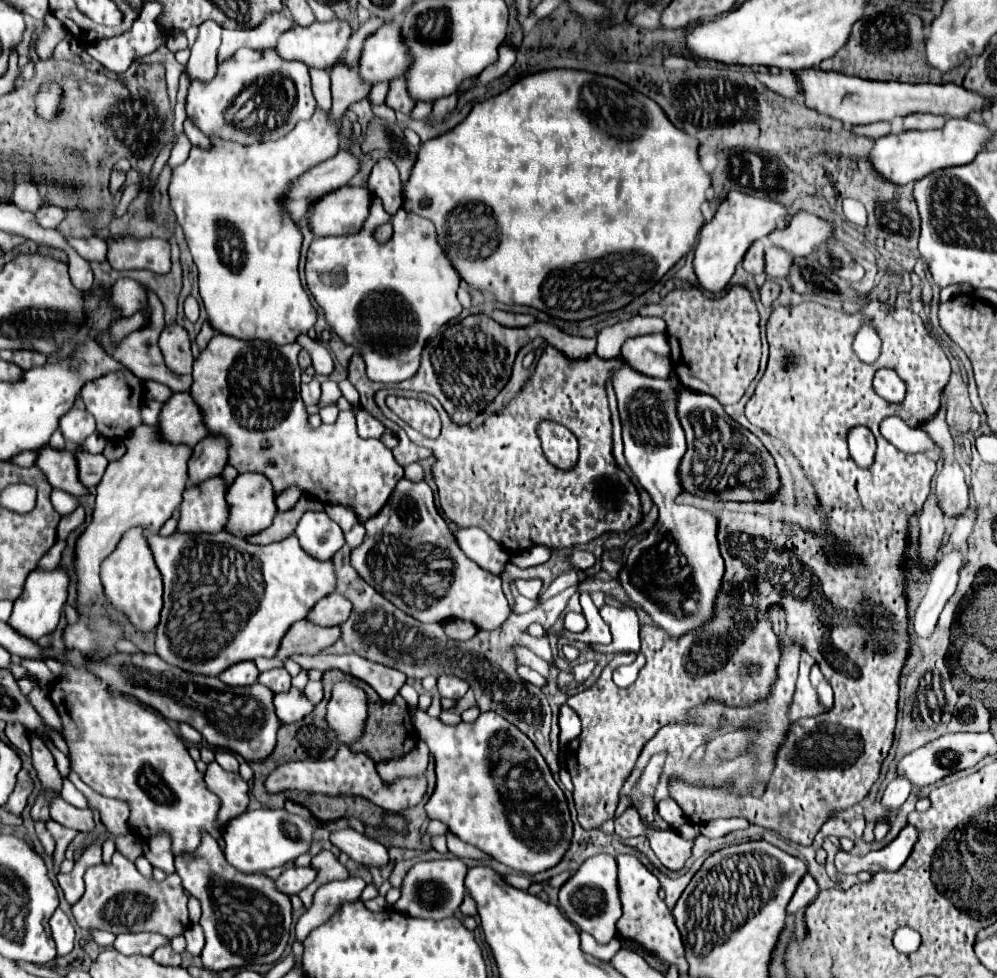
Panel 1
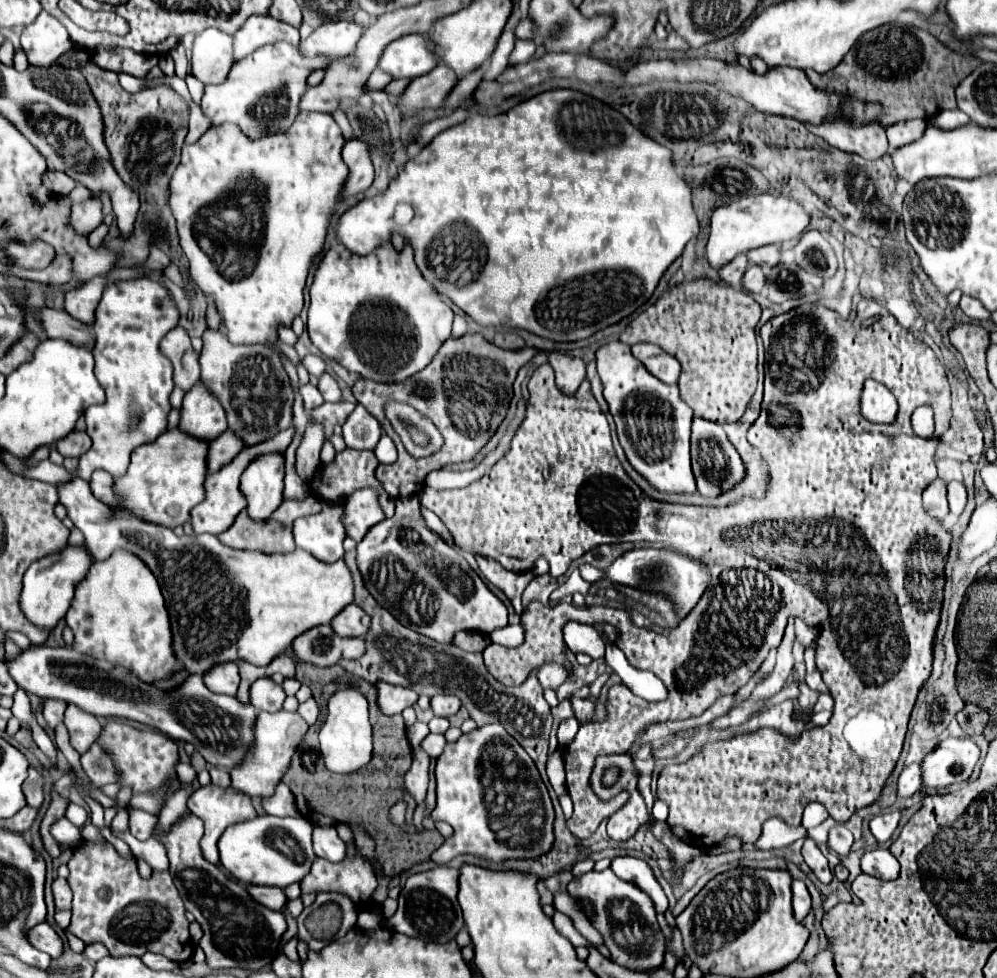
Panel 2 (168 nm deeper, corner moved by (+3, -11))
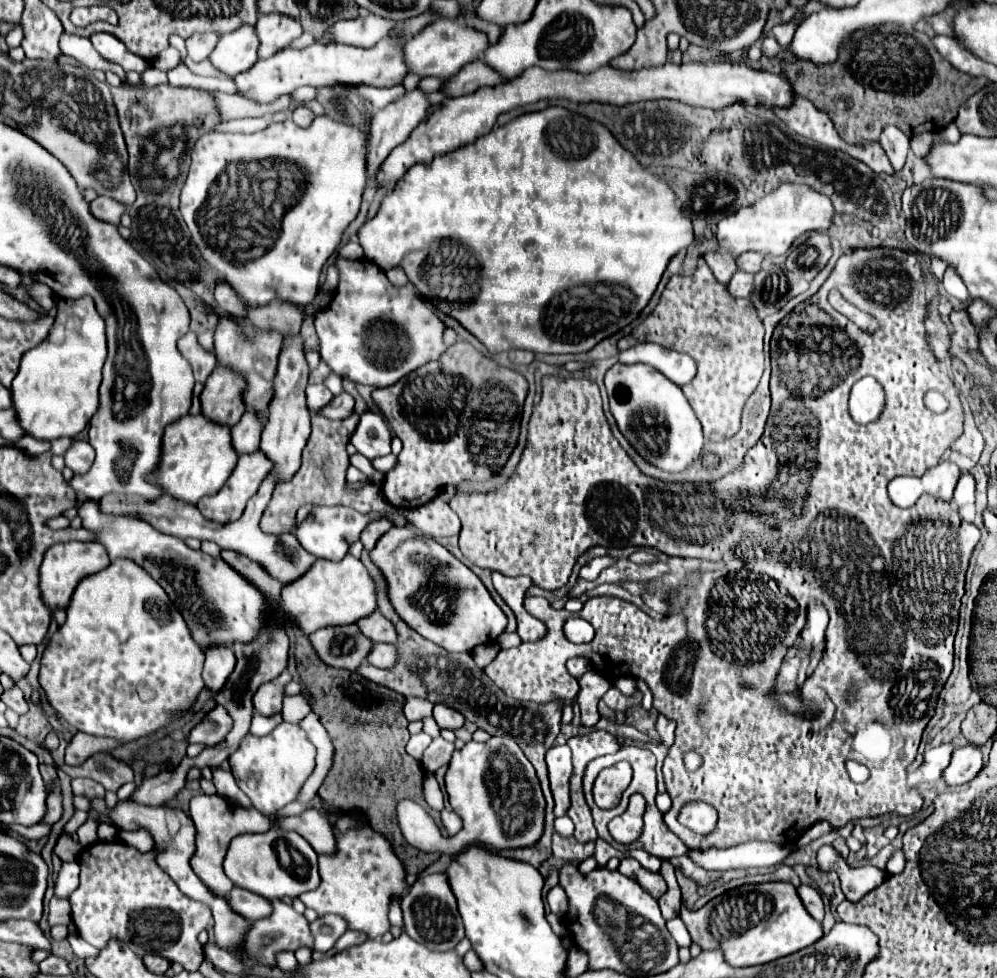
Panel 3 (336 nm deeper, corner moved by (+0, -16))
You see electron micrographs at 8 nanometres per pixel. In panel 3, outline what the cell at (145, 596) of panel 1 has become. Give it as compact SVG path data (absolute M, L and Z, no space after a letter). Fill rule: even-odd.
M117 558L105 570L85 576L75 588L65 624L59 626L43 650L39 684L49 704L79 732L133 742L155 734L193 708L199 692L205 688L201 670L203 648L191 638L189 626L167 592L139 564ZM141 680L155 692L151 702L139 702L137 684Z

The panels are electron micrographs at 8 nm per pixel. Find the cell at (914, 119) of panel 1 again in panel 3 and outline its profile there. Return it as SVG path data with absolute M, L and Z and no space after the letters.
M885 126L881 136L879 136L879 144L885 150L891 166L895 172L899 172L909 156L909 138L895 126Z

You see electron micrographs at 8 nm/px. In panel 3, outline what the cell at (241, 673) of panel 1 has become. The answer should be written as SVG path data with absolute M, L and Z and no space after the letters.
M211 646L205 650L205 670L203 680L205 686L213 692L219 692L227 682L229 674L235 668L235 656L229 646Z

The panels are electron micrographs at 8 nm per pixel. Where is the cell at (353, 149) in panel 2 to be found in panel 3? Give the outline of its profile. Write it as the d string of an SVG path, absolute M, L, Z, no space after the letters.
M413 90L407 92L403 98L387 104L385 108L377 110L377 114L373 116L371 122L371 138L367 144L367 166L369 166L369 176L373 176L377 172L377 168L383 164L383 160L389 156L389 152L401 144L405 138L409 138L409 132L413 132L413 128L417 128L417 124L429 114L431 102L427 100L427 94L423 90Z

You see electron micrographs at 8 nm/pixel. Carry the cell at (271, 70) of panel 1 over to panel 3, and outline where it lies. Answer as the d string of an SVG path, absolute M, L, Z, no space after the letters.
M393 36L383 38L373 48L357 48L347 44L321 44L315 42L303 50L283 48L275 56L267 60L259 60L253 68L235 76L235 84L241 96L257 102L273 102L283 94L291 94L299 86L375 86L375 88L389 88L401 84L403 78L409 74L405 58L403 58L403 44L397 44Z

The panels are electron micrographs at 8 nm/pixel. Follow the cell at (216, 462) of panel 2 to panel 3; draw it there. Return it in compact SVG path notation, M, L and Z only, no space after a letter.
M249 408L241 420L233 426L233 446L239 454L249 454L255 452L259 448L261 442L261 432L263 432L263 424L261 420L257 420L257 412L253 412L253 408Z

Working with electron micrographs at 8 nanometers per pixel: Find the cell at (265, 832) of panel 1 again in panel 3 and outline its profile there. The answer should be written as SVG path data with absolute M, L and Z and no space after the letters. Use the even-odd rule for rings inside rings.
M269 828L269 832L263 834L241 834L233 838L223 868L235 886L255 892L265 900L275 900L283 896L297 898L303 892L317 888L319 884L315 850L297 832L287 832L281 828ZM287 856L291 858L291 862L287 860ZM297 868L299 868L299 878L295 876Z

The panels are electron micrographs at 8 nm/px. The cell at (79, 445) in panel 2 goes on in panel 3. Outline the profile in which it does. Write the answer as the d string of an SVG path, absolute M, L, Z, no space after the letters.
M75 440L73 446L65 452L65 466L71 468L73 474L79 476L91 468L93 458L95 458L95 450L91 448L91 444Z

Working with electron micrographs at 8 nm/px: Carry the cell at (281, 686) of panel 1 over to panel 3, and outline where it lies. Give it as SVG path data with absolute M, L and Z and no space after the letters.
M265 682L253 696L255 710L263 716L273 716L281 712L281 702L283 702L283 686L275 682Z

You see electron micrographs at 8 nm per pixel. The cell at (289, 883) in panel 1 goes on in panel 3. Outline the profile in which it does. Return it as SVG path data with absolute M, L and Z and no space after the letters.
M233 888L227 896L233 912L237 912L239 916L245 916L245 920L259 920L269 916L271 912L271 902L249 892L243 888Z

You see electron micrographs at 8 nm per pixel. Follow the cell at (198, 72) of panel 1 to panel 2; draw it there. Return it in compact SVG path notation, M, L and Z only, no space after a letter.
M204 29L194 39L192 75L204 85L222 83L232 67L232 37L218 29Z

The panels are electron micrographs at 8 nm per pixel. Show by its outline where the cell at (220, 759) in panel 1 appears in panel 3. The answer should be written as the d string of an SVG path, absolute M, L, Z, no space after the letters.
M213 770L213 784L217 788L219 796L225 796L227 800L233 800L235 804L241 804L243 808L249 808L249 798L237 788L235 778L227 770Z

